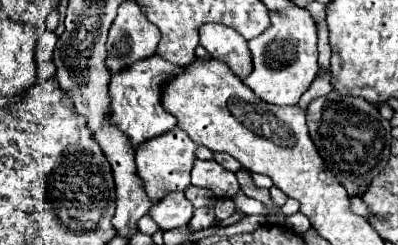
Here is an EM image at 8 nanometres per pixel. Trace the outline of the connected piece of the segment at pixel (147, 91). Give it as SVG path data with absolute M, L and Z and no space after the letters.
M152 55L152 59L134 63L134 67L128 67L126 71L118 73L118 77L114 77L110 81L110 109L108 109L106 121L116 125L128 137L128 141L134 149L176 127L176 119L162 107L160 93L158 93L160 85L170 75L176 75L176 71L180 71L178 65L158 59L158 55Z

